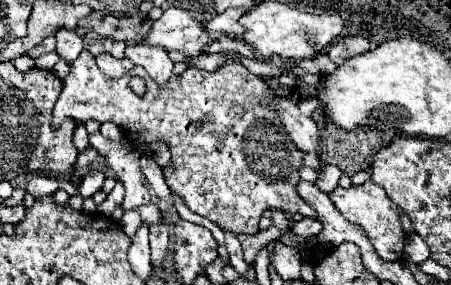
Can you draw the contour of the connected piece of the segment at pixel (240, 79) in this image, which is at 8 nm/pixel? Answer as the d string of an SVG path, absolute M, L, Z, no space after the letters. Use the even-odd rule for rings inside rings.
M81 51L81 55L71 63L71 73L63 79L63 93L53 109L53 125L59 127L65 117L73 117L79 123L87 119L95 119L99 123L113 121L125 129L131 143L137 141L137 145L145 151L151 151L153 141L165 141L171 151L171 165L165 167L165 179L171 191L175 191L193 213L207 217L221 229L237 235L251 235L257 233L257 221L269 207L289 211L291 215L299 213L303 217L317 219L315 209L311 209L295 191L300 180L299 169L304 166L304 153L295 147L295 143L291 143L281 123L275 121L275 115L271 115L273 109L263 103L263 99L269 97L269 85L257 75L249 73L241 63L227 63L213 73L189 67L183 75L173 75L167 85L159 85L139 67L133 67L125 77L109 79L95 65L95 57L89 51ZM129 75L139 75L145 79L147 93L143 97L137 97L129 89Z

